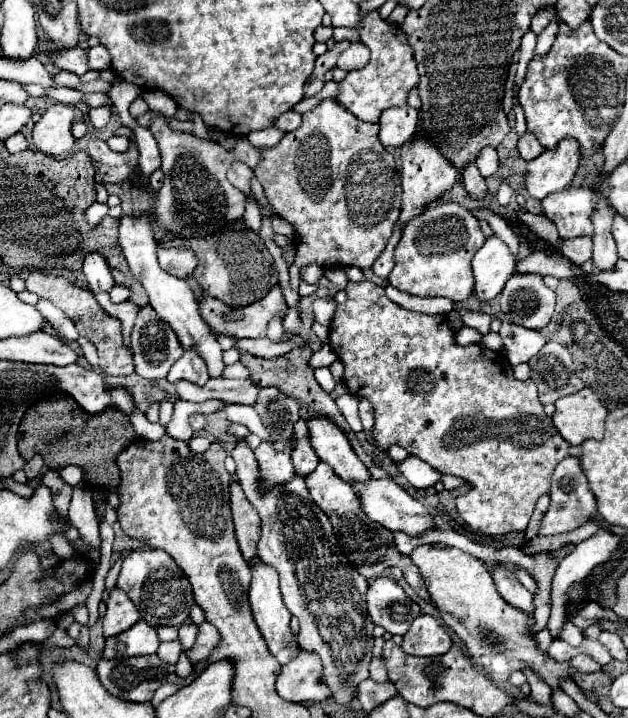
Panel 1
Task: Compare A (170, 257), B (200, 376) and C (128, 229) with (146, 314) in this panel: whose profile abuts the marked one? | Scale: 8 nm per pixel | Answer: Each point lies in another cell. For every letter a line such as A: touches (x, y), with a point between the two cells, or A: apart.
A: apart
B: touches (172, 364)
C: touches (170, 327)

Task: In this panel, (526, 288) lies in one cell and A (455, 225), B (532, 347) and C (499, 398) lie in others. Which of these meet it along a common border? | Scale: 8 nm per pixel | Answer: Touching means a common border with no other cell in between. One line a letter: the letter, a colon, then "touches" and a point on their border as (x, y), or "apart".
A: apart
B: touches (519, 325)
C: apart

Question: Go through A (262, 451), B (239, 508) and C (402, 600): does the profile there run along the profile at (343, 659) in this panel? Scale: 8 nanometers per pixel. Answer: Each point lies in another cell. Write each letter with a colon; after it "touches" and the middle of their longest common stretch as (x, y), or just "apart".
A: touches (260, 473)
B: touches (256, 513)
C: touches (366, 606)

